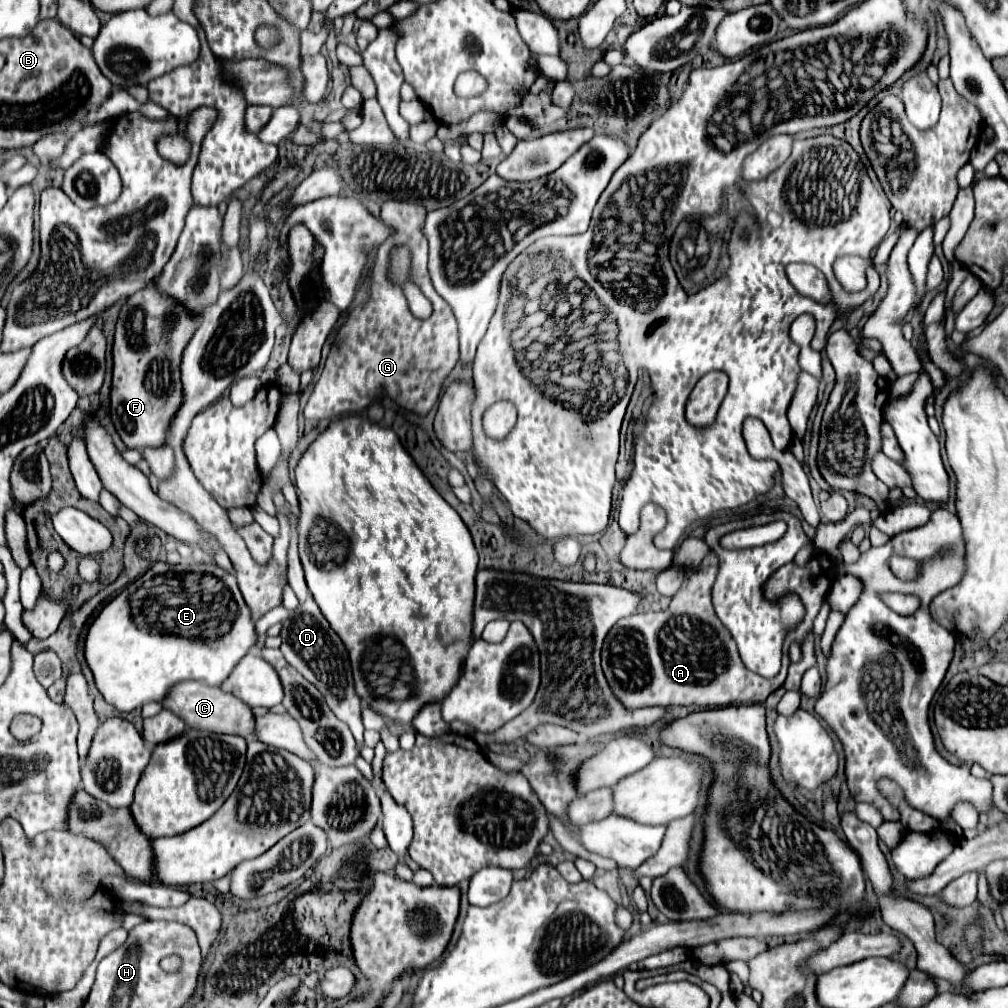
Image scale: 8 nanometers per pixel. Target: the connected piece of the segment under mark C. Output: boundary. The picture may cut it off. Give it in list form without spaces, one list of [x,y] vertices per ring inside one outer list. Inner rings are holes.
[[[181,681],[181,685],[173,685],[173,693],[169,693],[169,697],[161,701],[161,705],[177,713],[177,717],[181,717],[193,729],[205,729],[211,733],[231,733],[241,735],[245,739],[253,737],[255,717],[251,709],[231,693],[221,691],[219,687],[211,687],[201,681]]]

